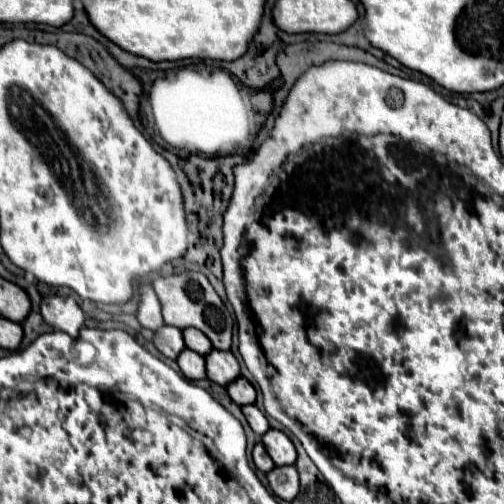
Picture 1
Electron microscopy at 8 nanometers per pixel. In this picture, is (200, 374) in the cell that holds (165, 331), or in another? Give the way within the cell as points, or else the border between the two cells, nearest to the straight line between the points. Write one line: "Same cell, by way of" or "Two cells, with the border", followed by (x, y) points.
Two cells, with the border (176, 361), (178, 354), (180, 354), (180, 352), (184, 350), (184, 348), (186, 348)

